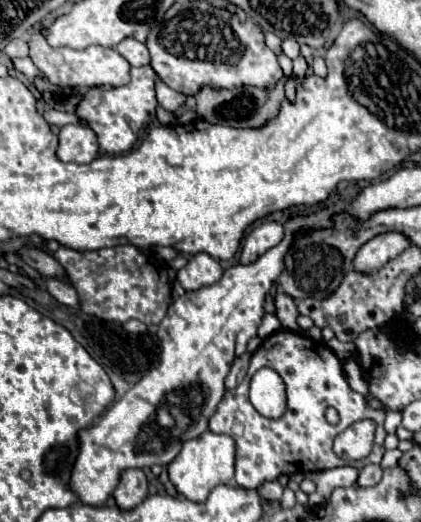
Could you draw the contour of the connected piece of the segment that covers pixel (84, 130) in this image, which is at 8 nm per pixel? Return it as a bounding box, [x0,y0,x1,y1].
[57,125,97,163]

